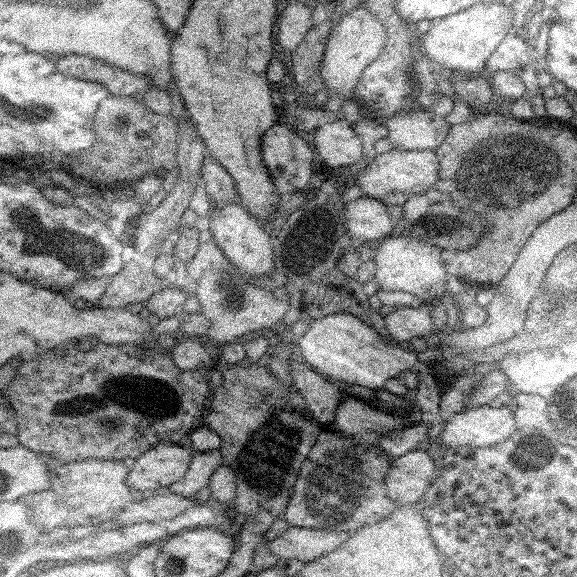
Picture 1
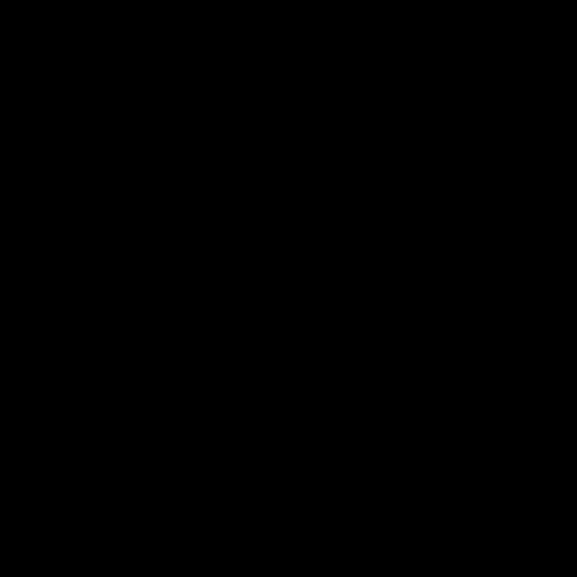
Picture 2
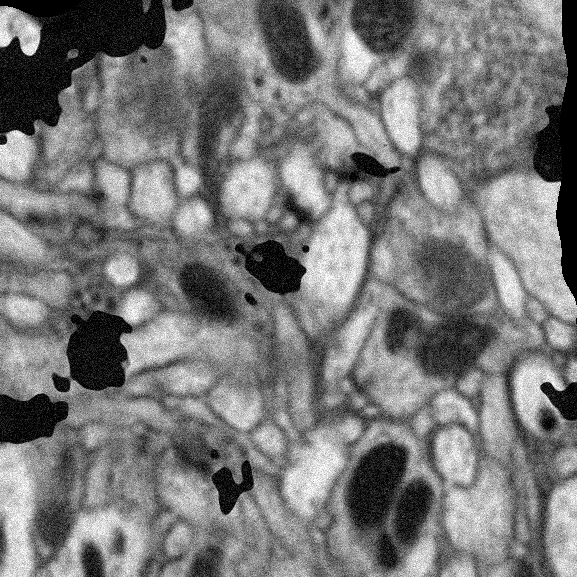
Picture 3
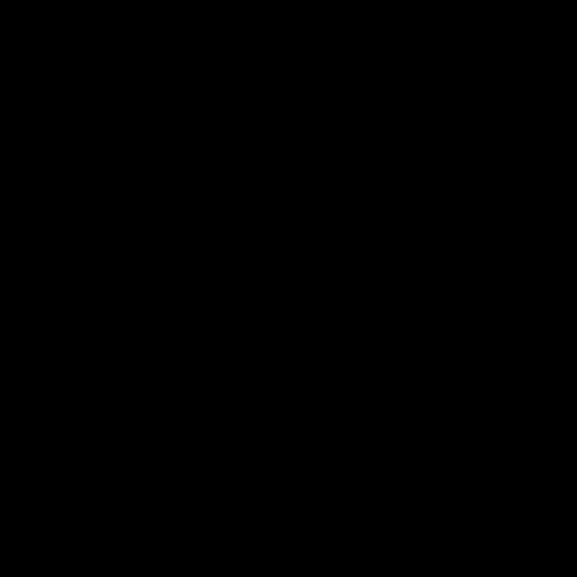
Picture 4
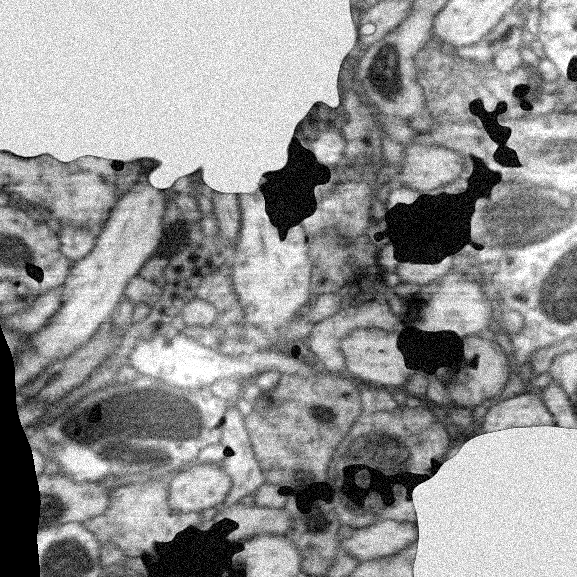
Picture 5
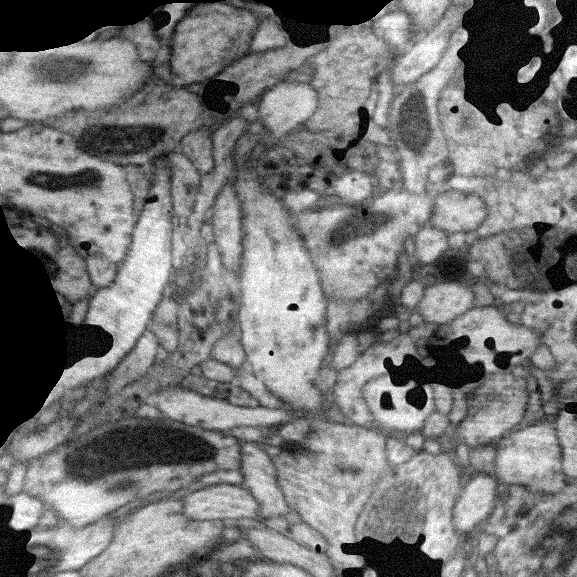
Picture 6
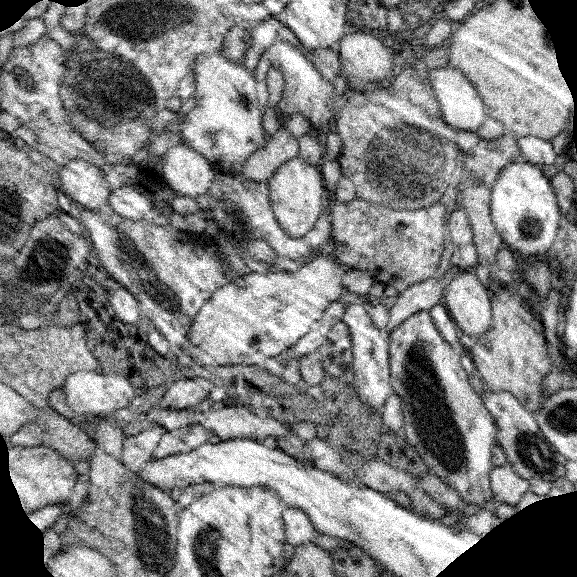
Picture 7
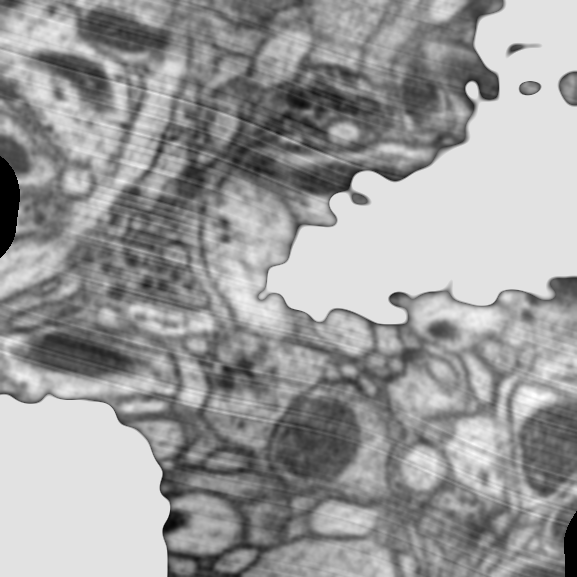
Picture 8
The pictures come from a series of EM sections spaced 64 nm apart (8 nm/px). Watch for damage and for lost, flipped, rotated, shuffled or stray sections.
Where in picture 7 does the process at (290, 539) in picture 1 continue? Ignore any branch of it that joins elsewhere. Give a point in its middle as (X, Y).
(462, 106)

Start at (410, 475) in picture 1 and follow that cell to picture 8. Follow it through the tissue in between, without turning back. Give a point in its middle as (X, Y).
(425, 467)

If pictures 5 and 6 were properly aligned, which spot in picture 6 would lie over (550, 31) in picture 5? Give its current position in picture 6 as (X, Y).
(571, 67)

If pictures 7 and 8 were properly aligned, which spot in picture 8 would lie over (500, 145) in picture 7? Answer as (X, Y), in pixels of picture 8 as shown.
(266, 530)

